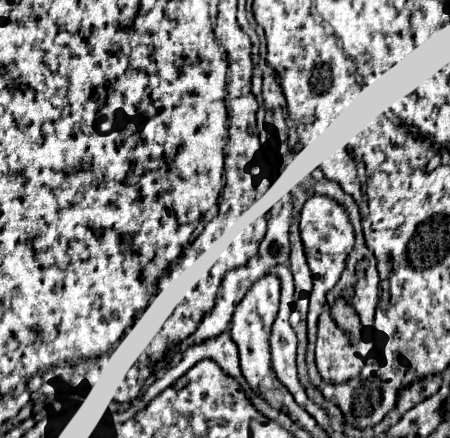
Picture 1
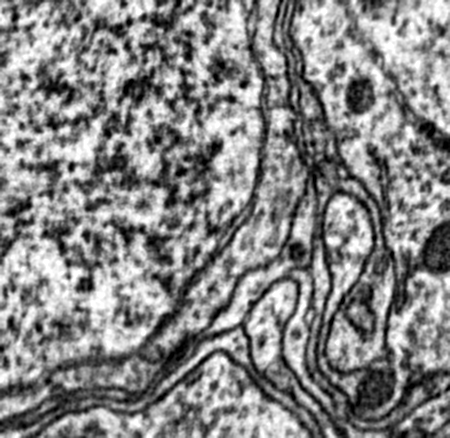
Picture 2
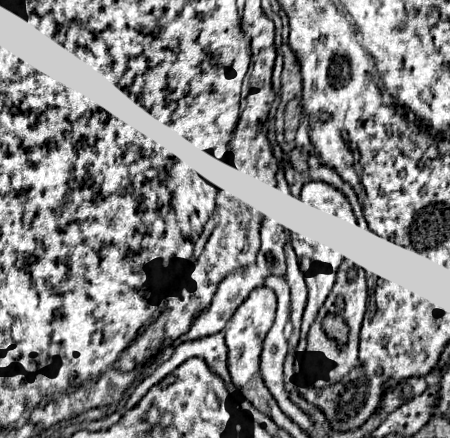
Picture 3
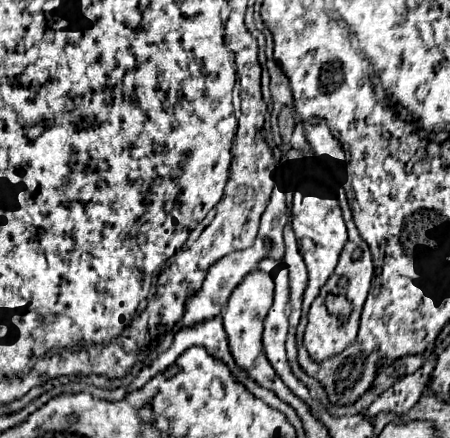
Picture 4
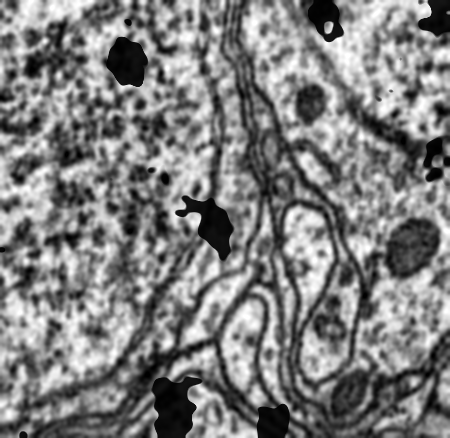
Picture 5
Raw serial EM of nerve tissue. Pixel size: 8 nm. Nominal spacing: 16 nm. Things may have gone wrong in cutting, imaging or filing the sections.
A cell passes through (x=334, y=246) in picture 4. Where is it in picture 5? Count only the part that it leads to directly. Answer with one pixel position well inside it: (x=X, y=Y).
(x=308, y=248)

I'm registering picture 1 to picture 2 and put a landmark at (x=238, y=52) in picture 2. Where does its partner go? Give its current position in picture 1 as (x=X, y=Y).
(x=202, y=40)

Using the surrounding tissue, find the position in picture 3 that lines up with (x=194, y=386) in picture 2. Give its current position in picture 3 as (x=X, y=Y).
(x=168, y=390)

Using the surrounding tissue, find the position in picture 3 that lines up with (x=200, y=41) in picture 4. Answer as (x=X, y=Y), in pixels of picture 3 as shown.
(x=216, y=36)

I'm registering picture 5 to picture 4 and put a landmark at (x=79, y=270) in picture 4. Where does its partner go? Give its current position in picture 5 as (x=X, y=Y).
(x=69, y=312)

